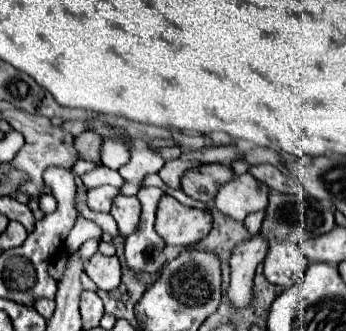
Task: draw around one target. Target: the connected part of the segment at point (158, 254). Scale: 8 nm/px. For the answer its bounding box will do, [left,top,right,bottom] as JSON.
[126,188,164,272]

